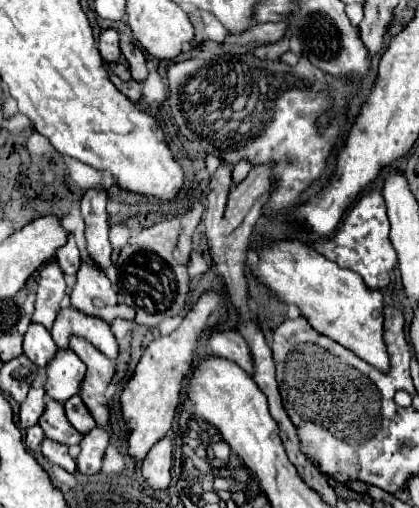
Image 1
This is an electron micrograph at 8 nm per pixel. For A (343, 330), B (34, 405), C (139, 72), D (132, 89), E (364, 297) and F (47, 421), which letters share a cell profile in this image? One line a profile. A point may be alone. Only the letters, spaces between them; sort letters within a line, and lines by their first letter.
A E
B
C
D
F

